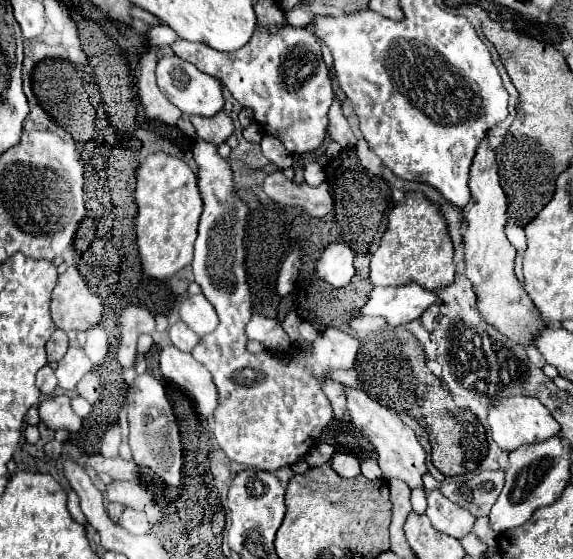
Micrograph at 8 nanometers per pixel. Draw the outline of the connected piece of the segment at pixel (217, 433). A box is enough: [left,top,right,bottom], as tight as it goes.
[167,137,359,471]

